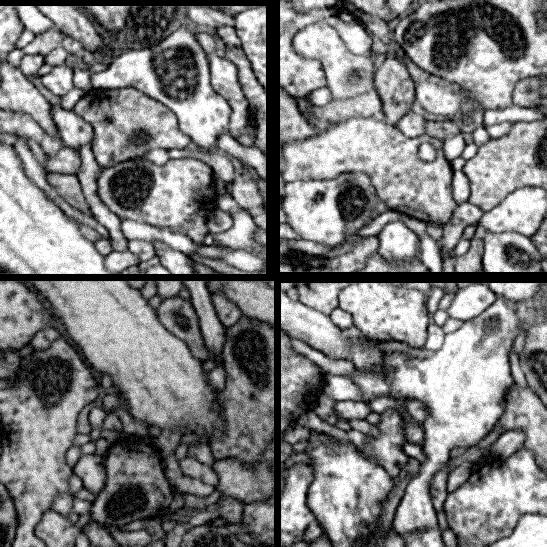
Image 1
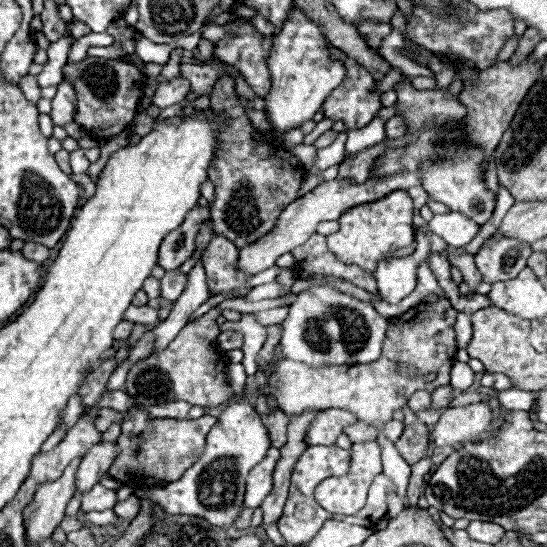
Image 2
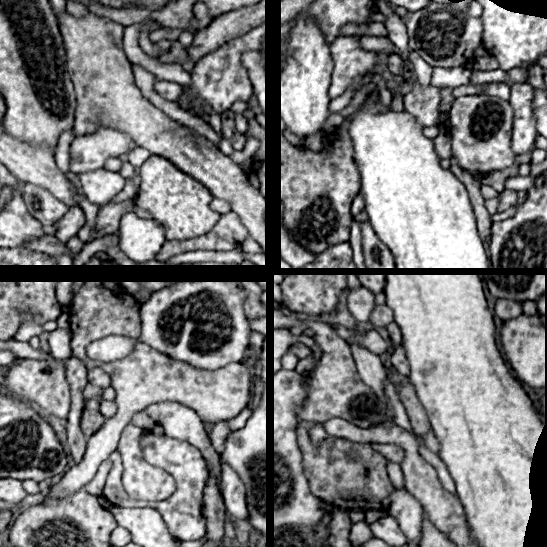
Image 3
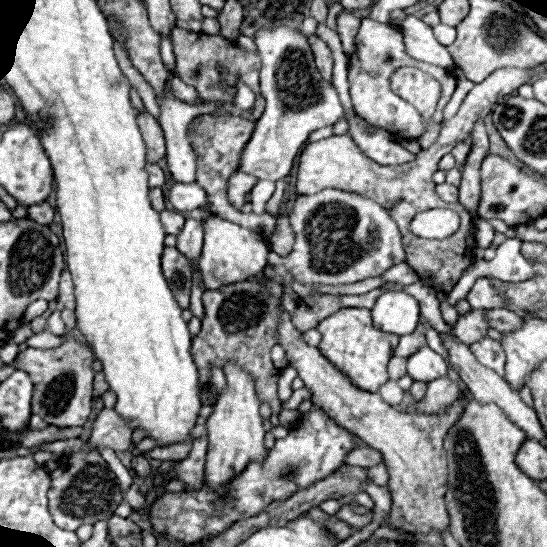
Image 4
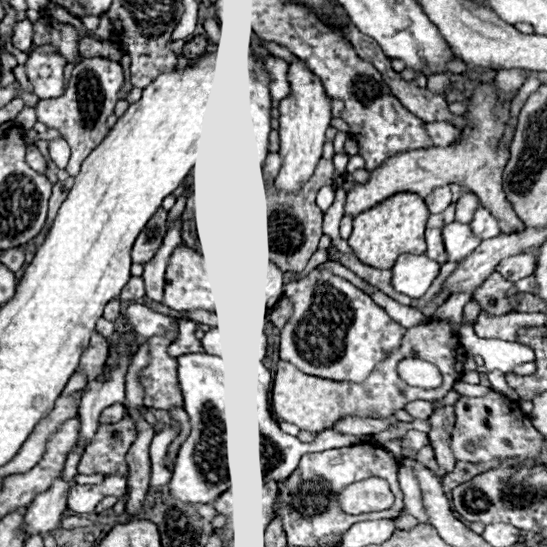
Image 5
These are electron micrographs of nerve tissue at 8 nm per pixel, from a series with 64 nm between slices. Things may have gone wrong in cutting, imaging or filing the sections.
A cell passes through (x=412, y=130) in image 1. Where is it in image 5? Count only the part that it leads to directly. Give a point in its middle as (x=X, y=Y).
(x=419, y=410)

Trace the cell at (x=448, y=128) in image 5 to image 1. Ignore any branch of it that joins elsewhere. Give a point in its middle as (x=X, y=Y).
(x=417, y=409)

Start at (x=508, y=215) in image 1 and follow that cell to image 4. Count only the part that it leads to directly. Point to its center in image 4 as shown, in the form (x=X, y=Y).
(x=538, y=339)

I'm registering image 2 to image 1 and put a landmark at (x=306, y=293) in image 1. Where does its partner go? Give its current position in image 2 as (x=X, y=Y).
(x=296, y=259)

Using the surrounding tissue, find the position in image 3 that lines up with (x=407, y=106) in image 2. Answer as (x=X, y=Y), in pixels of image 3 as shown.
(x=171, y=71)

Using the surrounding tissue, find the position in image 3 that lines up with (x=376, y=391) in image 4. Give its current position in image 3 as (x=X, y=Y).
(x=151, y=158)

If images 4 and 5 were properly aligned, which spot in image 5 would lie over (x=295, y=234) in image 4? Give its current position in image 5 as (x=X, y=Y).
(x=296, y=319)

